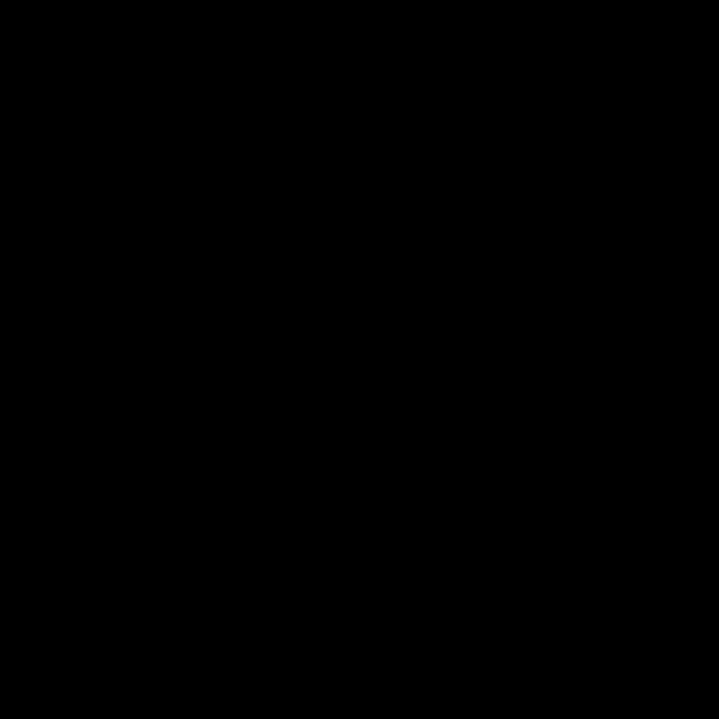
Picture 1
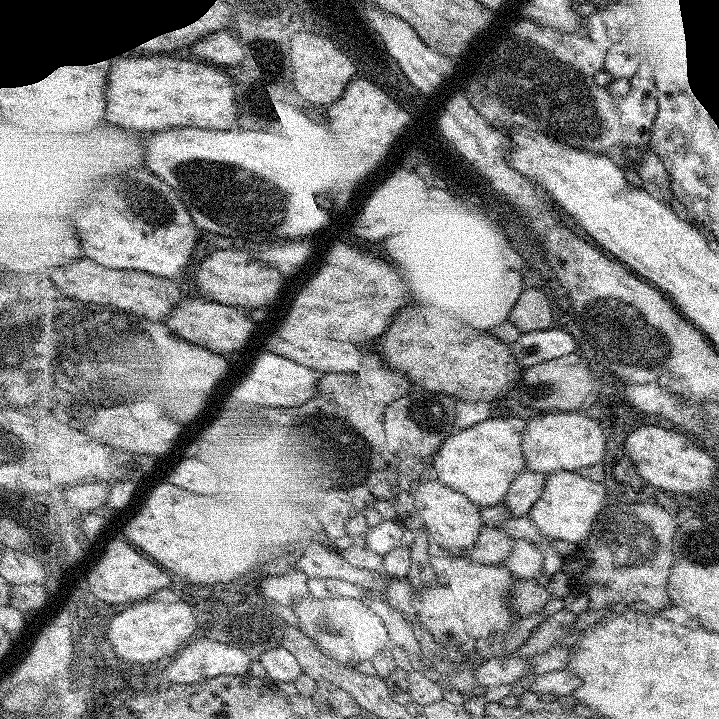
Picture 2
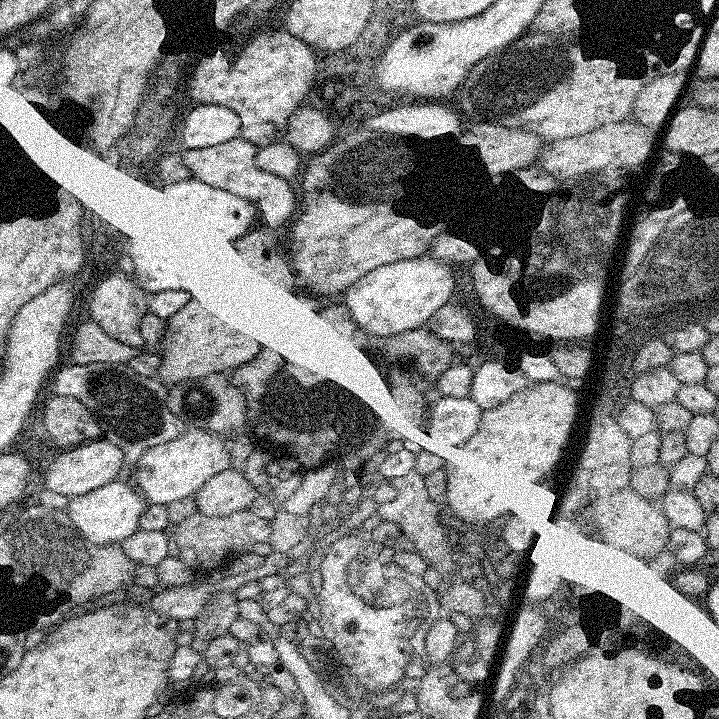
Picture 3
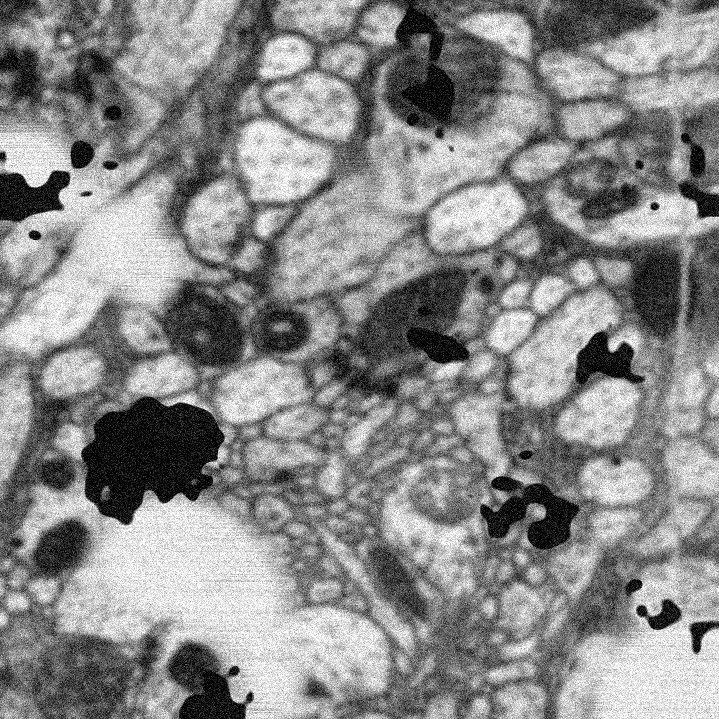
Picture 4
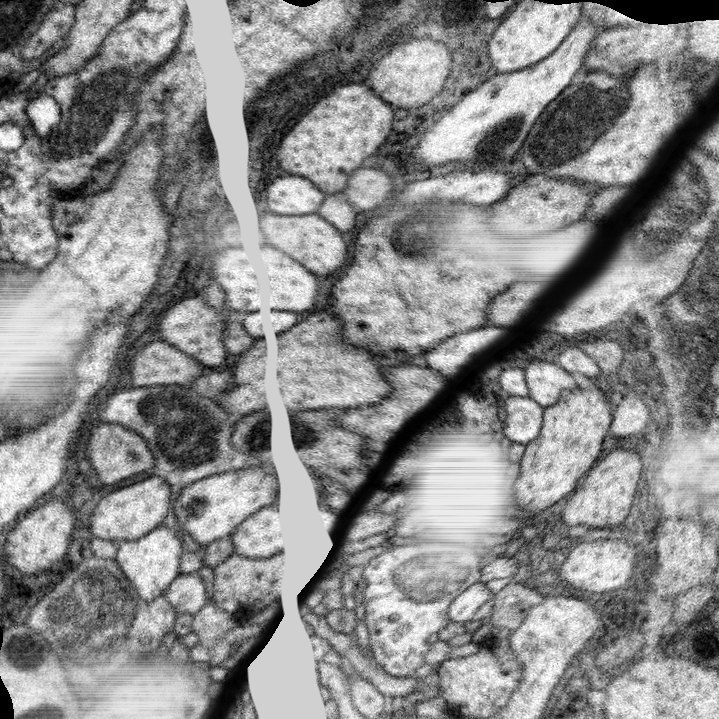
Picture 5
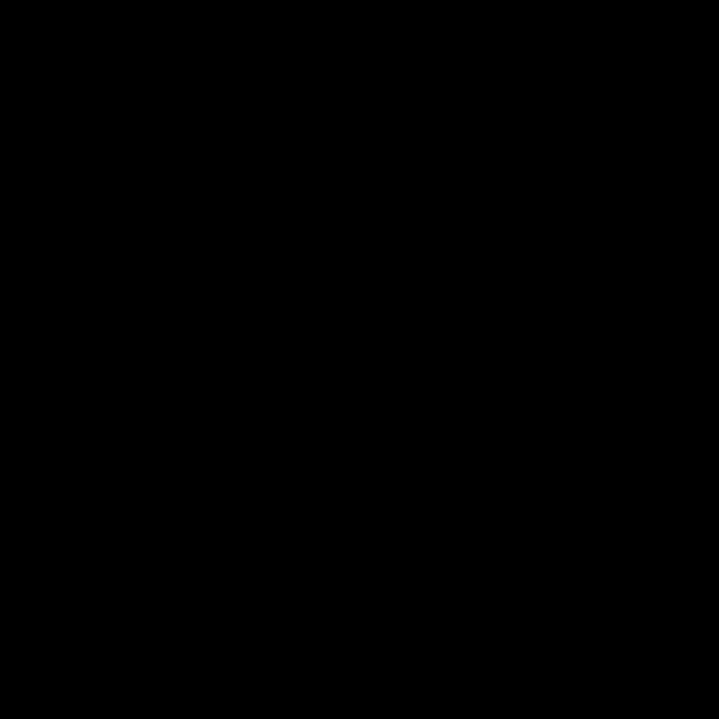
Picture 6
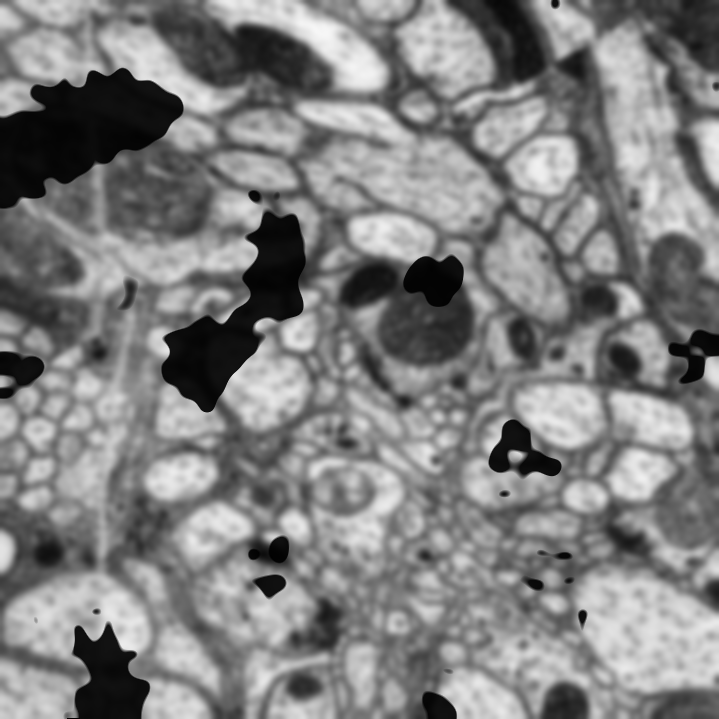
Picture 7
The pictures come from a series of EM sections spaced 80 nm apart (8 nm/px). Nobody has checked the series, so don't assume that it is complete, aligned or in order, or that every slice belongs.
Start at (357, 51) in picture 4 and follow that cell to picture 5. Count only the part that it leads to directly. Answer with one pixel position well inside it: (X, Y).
(339, 215)

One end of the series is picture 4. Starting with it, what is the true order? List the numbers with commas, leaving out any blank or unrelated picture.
4, 3, 5, 7, 2

